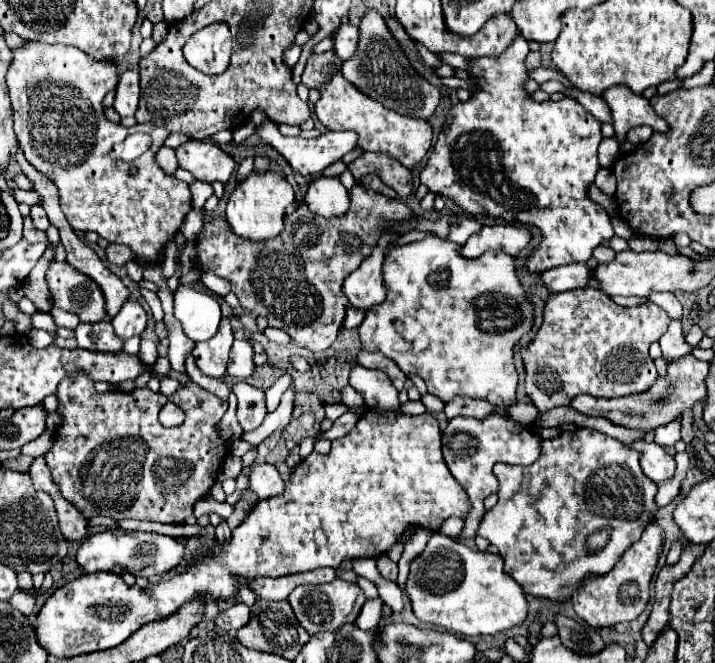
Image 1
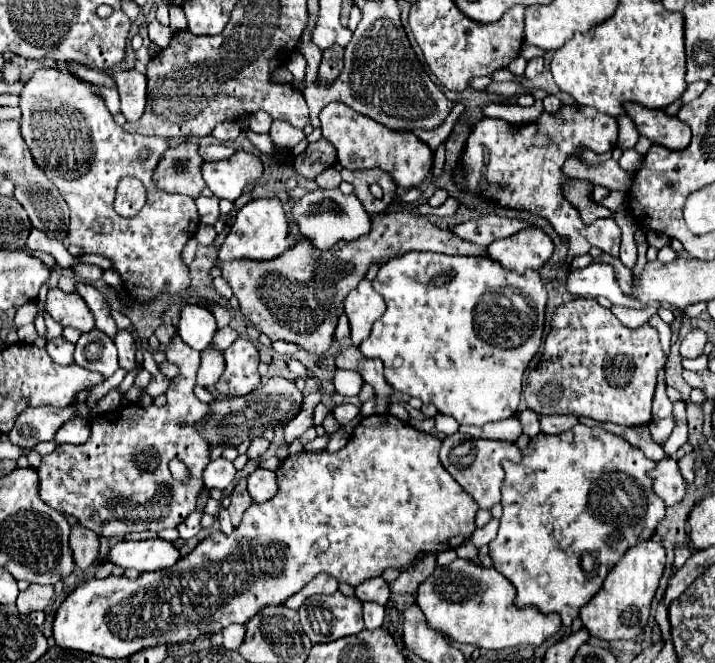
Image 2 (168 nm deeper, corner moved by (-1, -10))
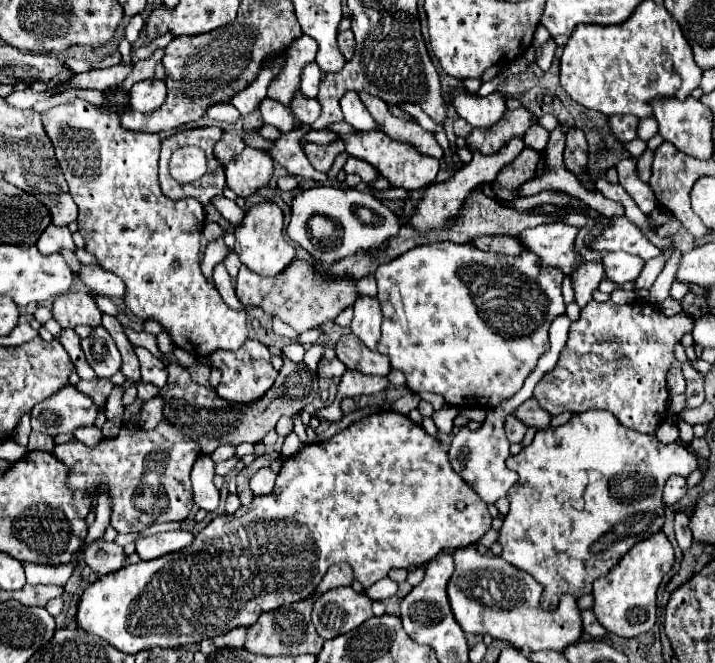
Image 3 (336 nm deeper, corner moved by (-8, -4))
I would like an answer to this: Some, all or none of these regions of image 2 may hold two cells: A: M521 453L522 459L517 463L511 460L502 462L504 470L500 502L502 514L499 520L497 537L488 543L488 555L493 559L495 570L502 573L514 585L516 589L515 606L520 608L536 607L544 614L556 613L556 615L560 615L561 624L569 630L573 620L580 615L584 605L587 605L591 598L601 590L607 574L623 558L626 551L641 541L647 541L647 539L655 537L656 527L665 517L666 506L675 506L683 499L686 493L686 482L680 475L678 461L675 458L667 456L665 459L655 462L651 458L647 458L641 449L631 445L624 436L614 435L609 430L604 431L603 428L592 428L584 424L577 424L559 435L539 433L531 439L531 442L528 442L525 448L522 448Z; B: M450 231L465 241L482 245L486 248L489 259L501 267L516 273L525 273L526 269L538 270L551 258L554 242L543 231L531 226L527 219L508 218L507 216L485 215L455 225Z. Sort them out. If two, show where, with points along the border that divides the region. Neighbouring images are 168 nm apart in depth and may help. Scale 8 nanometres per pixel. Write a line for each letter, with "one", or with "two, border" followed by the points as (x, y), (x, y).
A: two, border (656, 462), (647, 475), (651, 480), (652, 491), (665, 506)
B: two, border (530, 226), (508, 236), (493, 240), (485, 247)

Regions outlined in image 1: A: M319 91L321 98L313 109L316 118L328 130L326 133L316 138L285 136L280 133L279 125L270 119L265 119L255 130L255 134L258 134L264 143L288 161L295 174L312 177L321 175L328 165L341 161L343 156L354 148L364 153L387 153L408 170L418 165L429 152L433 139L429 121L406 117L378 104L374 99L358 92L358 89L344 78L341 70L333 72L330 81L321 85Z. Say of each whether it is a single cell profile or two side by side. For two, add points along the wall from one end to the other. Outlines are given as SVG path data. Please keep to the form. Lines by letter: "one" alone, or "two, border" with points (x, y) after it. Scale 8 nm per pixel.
A: two, border (328, 130), (351, 131), (355, 136), (355, 147)

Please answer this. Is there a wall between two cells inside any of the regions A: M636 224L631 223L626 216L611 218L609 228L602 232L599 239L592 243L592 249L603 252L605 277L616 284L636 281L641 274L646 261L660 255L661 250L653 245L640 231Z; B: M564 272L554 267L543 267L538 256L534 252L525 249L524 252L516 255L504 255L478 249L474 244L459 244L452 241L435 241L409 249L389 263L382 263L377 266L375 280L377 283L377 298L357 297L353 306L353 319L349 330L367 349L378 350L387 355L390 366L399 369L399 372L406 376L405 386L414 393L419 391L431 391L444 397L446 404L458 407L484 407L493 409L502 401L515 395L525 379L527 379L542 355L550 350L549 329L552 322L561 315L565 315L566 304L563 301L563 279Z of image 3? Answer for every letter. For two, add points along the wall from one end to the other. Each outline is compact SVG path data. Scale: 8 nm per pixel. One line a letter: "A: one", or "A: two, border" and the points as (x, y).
A: two, border (603, 253), (605, 251), (622, 250), (637, 254), (646, 260)
B: two, border (377, 297), (381, 313), (380, 338), (376, 346), (377, 349)

